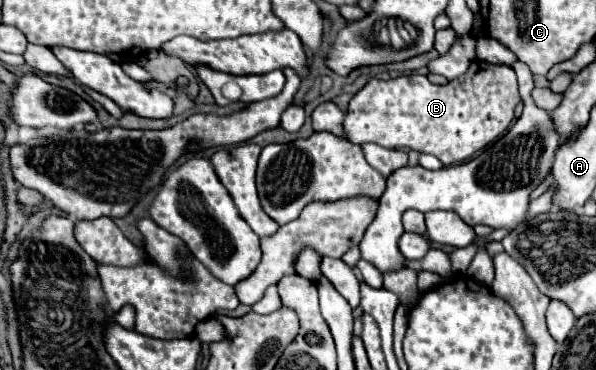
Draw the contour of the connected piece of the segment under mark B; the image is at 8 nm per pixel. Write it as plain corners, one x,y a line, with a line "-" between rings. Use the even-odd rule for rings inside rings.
473,60
469,72
447,82
445,86
435,86
421,74
397,76
391,80
369,78
367,84
351,98
343,130
353,144
379,144
383,148
409,148
421,154
437,156
443,166
459,164
471,158
475,152
483,150
489,142
499,138
515,118
515,108
521,102
517,76
511,66
495,66
483,60

